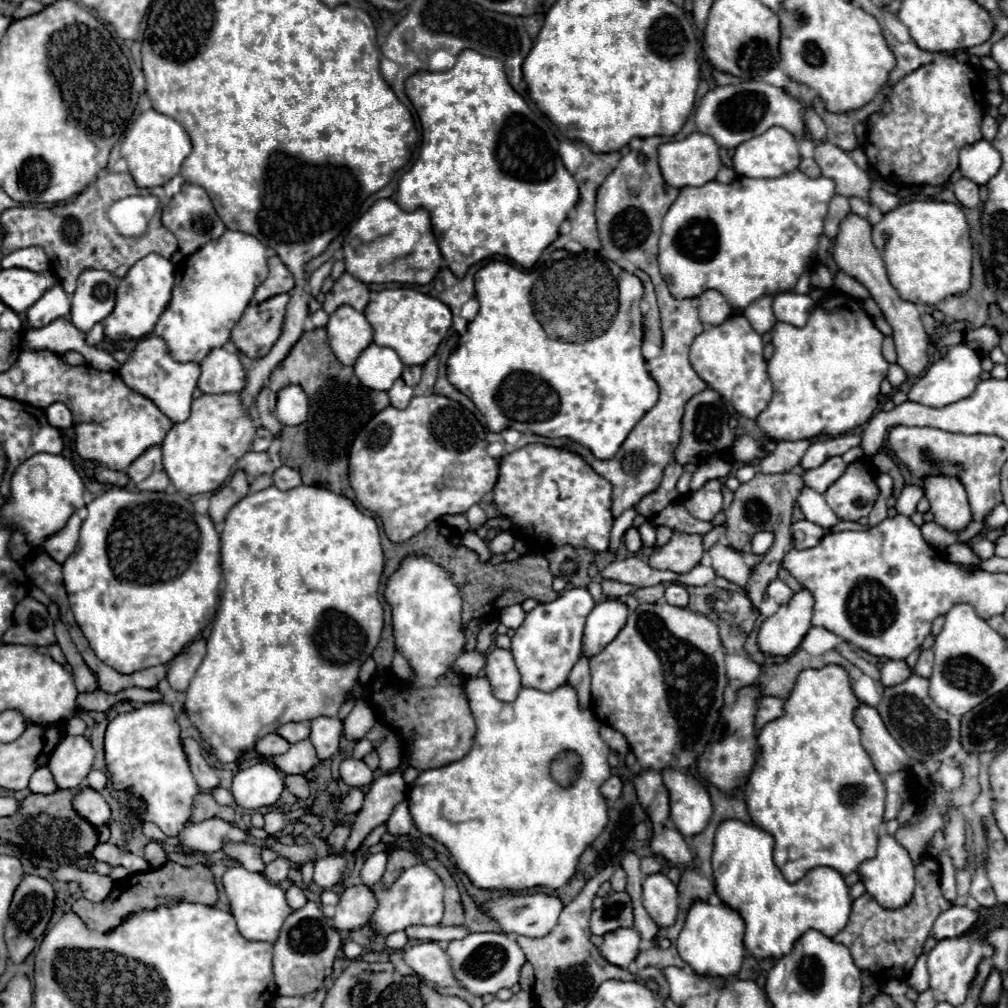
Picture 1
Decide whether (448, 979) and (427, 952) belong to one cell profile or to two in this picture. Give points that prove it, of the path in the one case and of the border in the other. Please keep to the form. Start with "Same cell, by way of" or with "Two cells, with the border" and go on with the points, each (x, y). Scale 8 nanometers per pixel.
Same cell, by way of (437, 965)

